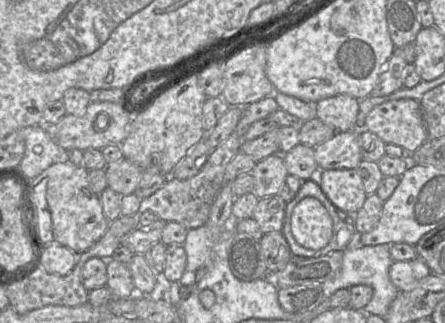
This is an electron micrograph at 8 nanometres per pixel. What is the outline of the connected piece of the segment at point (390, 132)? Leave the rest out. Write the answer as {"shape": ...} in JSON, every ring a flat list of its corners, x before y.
{"shape":[[409,98,375,106,366,116,364,130,376,134,385,144,394,144,410,152,427,141,420,103]]}

